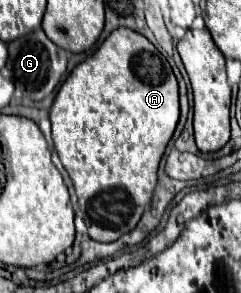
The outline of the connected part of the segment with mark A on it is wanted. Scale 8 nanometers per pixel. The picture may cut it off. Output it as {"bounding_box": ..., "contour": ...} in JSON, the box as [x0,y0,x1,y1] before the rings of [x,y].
{"bounding_box":[49,28,179,242],"contour":[[[117,28],[93,56],[73,68],[53,100],[49,118],[55,150],[73,180],[89,236],[97,242],[115,242],[137,226],[143,206],[149,204],[161,156],[179,120],[179,90],[169,62],[143,34]]]}

